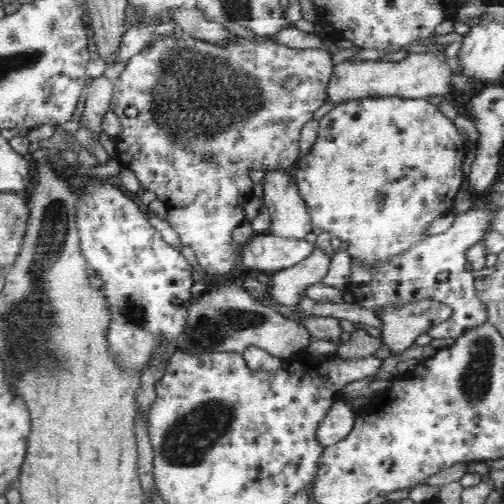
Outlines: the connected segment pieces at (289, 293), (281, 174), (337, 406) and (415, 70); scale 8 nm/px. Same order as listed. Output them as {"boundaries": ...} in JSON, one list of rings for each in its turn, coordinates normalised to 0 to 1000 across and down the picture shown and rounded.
{"boundaries":[[[[627,490],[625,500],[599,520],[548,538],[528,565],[528,577],[548,601],[579,613],[603,591],[615,563],[637,560],[647,548],[655,516],[641,494]]],[[[573,337],[526,341],[522,395],[538,429],[532,462],[556,472],[599,476],[627,454],[613,437],[581,343]]],[[[681,792],[657,806],[655,817],[635,839],[633,873],[643,887],[677,877],[702,853],[706,817]]],[[[861,99],[843,107],[810,105],[794,123],[687,119],[665,127],[649,185],[653,200],[663,210],[687,204],[692,196],[714,196],[734,188],[869,198],[897,179],[901,147],[905,147],[901,121],[885,119],[881,99]]]]}

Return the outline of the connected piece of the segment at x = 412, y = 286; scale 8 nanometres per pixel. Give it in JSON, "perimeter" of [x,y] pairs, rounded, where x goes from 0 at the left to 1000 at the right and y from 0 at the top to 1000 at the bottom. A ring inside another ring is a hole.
{"perimeter":[[[960,401],[937,407],[923,425],[903,433],[885,460],[845,470],[800,508],[778,510],[752,542],[738,542],[722,526],[698,518],[690,577],[700,585],[704,601],[742,615],[762,609],[764,603],[790,599],[790,593],[865,593],[885,603],[899,623],[891,635],[869,643],[847,661],[857,673],[905,675],[968,643],[968,609],[944,581],[942,552],[925,538],[925,518],[929,494],[948,486],[974,456],[984,415],[988,413],[976,415]]]}

